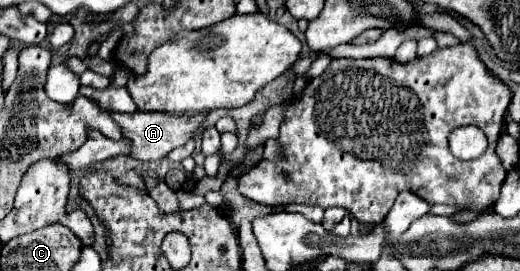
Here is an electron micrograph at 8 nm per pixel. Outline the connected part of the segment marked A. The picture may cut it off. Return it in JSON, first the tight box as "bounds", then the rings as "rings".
{"bounds":[113,110,211,162],"rings":[[[135,110],[131,114],[121,114],[121,112],[113,112],[115,122],[121,126],[123,136],[127,136],[133,142],[133,150],[131,156],[143,162],[157,162],[167,158],[167,154],[173,148],[183,146],[187,140],[197,136],[197,130],[203,126],[203,122],[207,120],[211,112],[201,112],[201,116],[173,116],[171,112],[141,112]]]}

